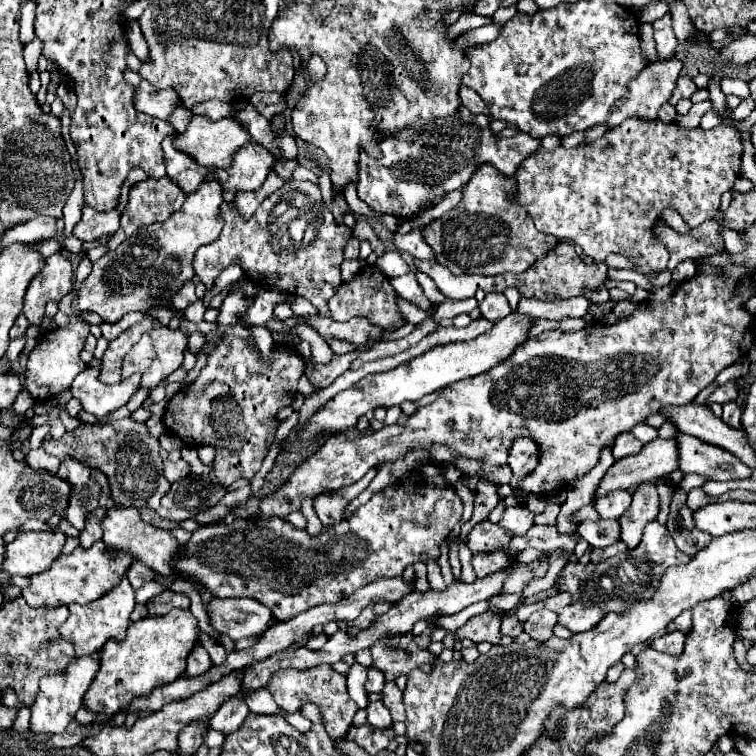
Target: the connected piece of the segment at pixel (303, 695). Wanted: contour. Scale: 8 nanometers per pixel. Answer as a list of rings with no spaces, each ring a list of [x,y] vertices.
[[[321,663],[321,665],[311,667],[311,669],[283,669],[283,671],[277,671],[275,677],[269,679],[265,689],[273,695],[275,703],[285,711],[299,711],[301,705],[307,703],[307,701],[317,703],[319,709],[323,711],[323,723],[325,723],[325,729],[327,729],[331,739],[339,739],[341,735],[347,733],[347,729],[351,727],[351,721],[353,721],[353,715],[359,709],[355,705],[355,701],[349,697],[347,675],[337,673],[327,663]]]

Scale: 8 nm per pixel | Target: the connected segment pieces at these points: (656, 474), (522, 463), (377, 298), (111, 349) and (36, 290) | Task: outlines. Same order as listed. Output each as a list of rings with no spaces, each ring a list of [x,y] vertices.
[[[675,437],[671,439],[653,439],[643,445],[637,455],[623,457],[611,465],[611,469],[601,479],[595,497],[601,497],[609,491],[629,489],[645,481],[657,481],[679,467],[679,453],[675,451]]]
[[[517,439],[511,445],[511,453],[509,453],[509,465],[513,469],[513,487],[519,487],[517,481],[521,479],[521,475],[529,473],[535,465],[537,465],[537,457],[539,457],[539,447],[531,441],[531,439]]]
[[[367,265],[351,281],[342,282],[335,289],[335,295],[329,299],[327,305],[329,305],[331,317],[335,321],[347,321],[351,317],[362,316],[367,317],[371,323],[383,327],[385,331],[394,331],[407,323],[403,313],[399,311],[399,303],[397,301],[399,301],[399,295],[391,287],[389,277],[385,277],[377,267]]]
[[[141,321],[135,323],[133,327],[129,327],[125,333],[121,333],[115,341],[109,343],[103,359],[101,359],[101,373],[99,373],[99,381],[113,385],[121,381],[121,361],[127,355],[127,351],[141,339],[143,333],[147,333],[151,329],[149,321]]]
[[[55,253],[45,259],[45,267],[31,281],[31,287],[25,295],[23,313],[31,325],[41,325],[45,315],[45,305],[64,297],[73,287],[73,265],[61,255]]]

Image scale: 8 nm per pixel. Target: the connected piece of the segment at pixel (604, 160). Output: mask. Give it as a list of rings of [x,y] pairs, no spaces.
[[[631,117],[619,127],[609,129],[591,145],[579,145],[575,149],[559,145],[551,151],[539,147],[535,155],[529,155],[521,163],[515,177],[519,201],[533,217],[539,231],[549,233],[559,241],[579,245],[595,263],[603,263],[613,253],[627,253],[635,259],[639,273],[649,273],[663,271],[669,263],[669,251],[653,231],[663,209],[675,209],[689,225],[701,225],[711,219],[719,207],[721,193],[731,189],[741,175],[741,157],[741,133],[733,127],[717,125],[707,131],[701,127],[683,129],[677,123]]]

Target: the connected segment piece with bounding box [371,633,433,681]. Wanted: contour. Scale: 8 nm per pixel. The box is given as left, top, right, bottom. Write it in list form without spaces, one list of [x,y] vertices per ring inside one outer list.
[[[411,633],[395,635],[387,641],[375,643],[371,647],[373,653],[373,667],[385,673],[385,679],[397,679],[403,673],[409,673],[413,667],[429,663],[433,655],[427,649],[417,647]]]

